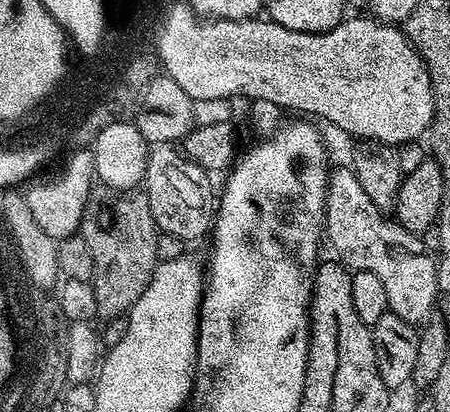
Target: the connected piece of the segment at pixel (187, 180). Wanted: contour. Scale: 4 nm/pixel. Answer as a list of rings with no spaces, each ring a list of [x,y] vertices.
[[[154,145],[148,153],[143,186],[156,227],[184,242],[208,235],[217,211],[217,196],[213,194],[211,180],[210,173],[184,156],[174,145]]]

